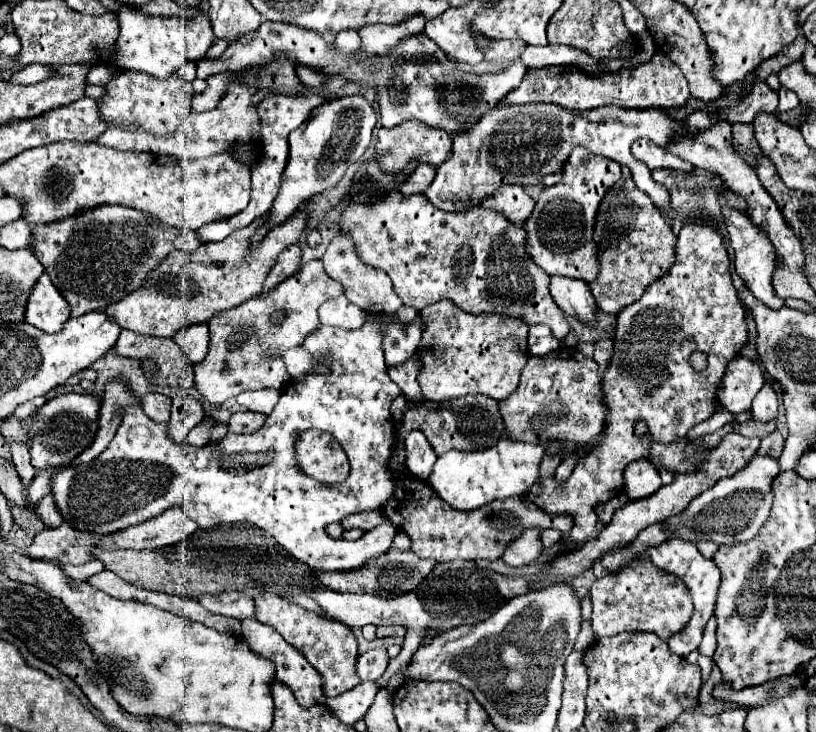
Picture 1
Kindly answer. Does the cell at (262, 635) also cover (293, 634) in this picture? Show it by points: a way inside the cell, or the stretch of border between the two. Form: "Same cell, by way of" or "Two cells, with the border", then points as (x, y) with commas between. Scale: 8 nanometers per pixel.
Two cells, with the border (254, 617), (257, 621), (269, 625), (289, 645), (293, 645), (295, 649), (298, 649), (305, 656), (305, 659), (321, 673), (323, 680)

